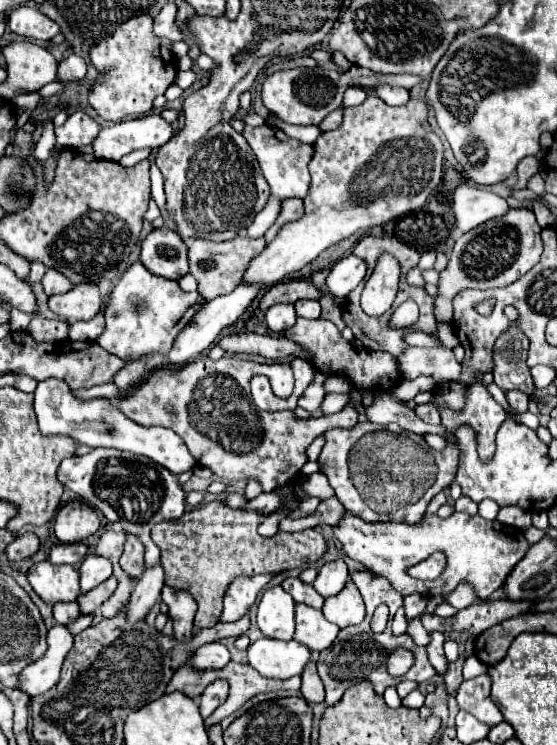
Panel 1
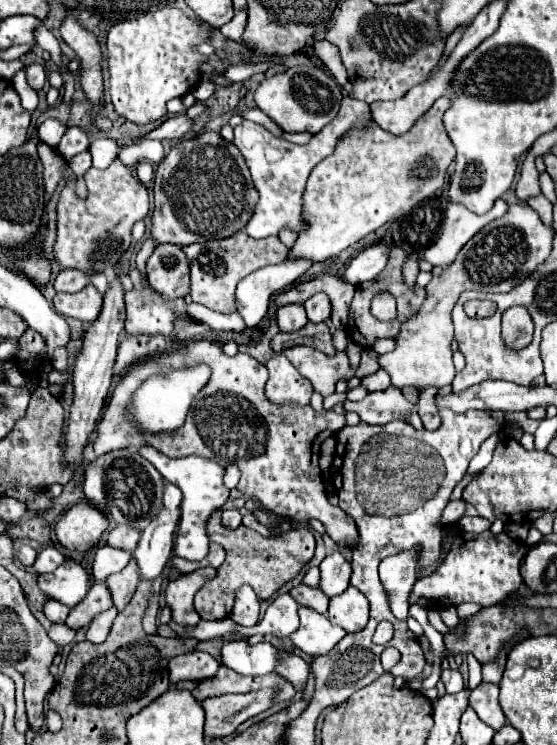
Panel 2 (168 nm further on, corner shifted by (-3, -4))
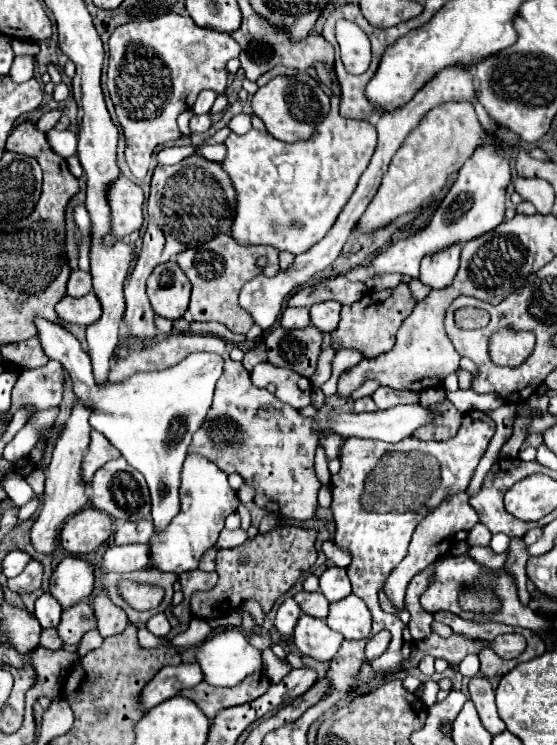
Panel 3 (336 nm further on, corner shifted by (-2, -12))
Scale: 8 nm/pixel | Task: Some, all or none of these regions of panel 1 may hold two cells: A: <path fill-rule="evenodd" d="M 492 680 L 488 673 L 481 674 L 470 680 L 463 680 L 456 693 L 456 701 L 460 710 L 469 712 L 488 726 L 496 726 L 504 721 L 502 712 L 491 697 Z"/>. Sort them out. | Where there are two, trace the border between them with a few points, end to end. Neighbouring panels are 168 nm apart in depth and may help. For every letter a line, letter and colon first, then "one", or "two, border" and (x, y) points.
A: one

